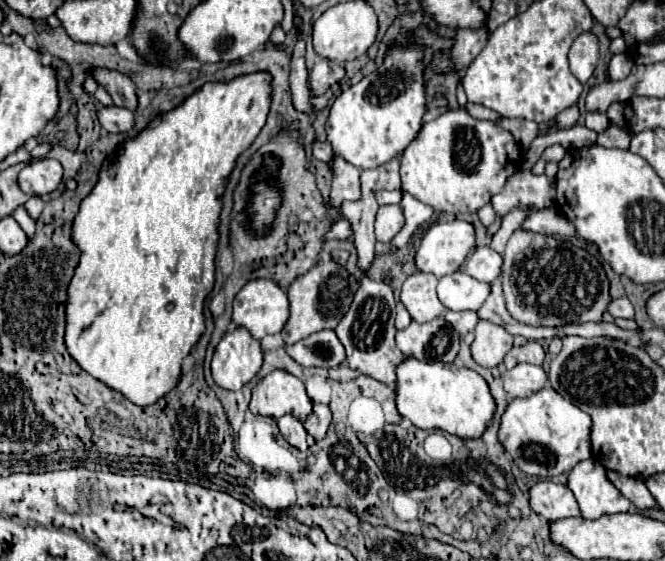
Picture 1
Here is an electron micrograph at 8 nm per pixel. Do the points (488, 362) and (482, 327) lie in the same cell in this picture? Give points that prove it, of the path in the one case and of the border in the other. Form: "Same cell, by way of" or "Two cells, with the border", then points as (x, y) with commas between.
Same cell, by way of (487, 345)

